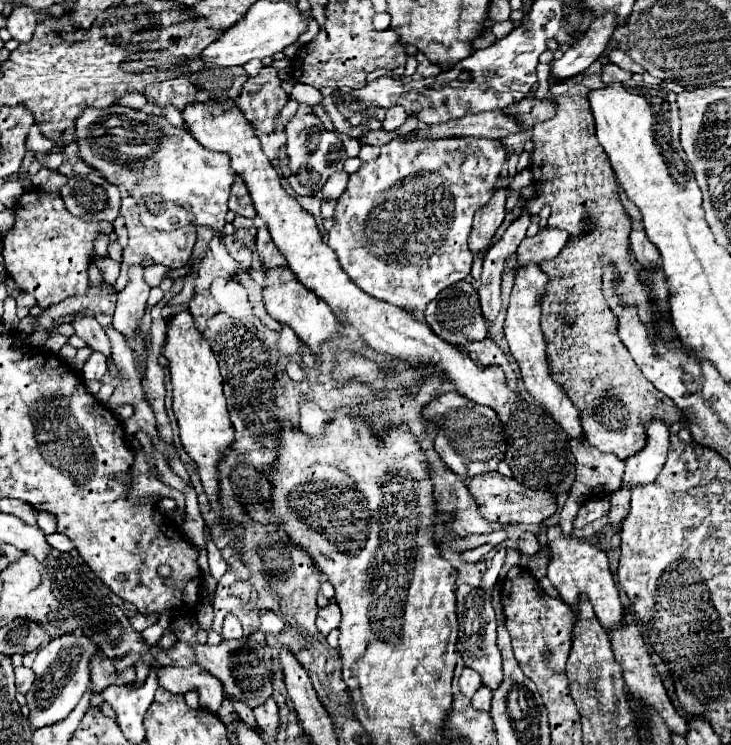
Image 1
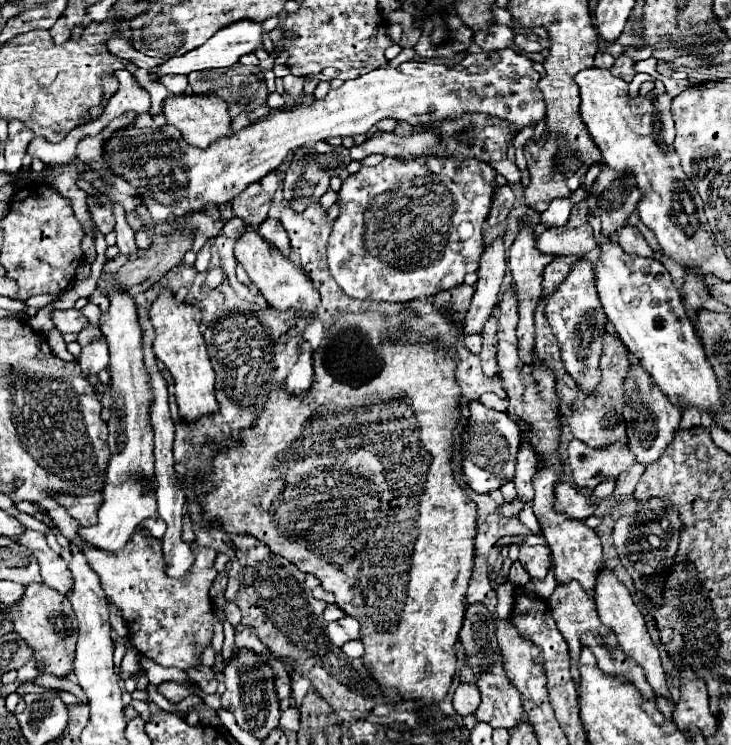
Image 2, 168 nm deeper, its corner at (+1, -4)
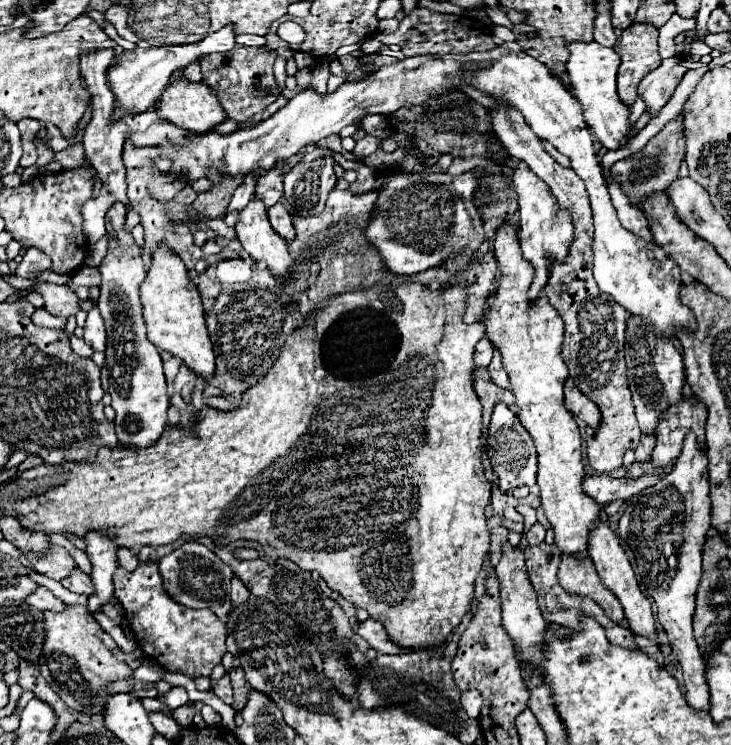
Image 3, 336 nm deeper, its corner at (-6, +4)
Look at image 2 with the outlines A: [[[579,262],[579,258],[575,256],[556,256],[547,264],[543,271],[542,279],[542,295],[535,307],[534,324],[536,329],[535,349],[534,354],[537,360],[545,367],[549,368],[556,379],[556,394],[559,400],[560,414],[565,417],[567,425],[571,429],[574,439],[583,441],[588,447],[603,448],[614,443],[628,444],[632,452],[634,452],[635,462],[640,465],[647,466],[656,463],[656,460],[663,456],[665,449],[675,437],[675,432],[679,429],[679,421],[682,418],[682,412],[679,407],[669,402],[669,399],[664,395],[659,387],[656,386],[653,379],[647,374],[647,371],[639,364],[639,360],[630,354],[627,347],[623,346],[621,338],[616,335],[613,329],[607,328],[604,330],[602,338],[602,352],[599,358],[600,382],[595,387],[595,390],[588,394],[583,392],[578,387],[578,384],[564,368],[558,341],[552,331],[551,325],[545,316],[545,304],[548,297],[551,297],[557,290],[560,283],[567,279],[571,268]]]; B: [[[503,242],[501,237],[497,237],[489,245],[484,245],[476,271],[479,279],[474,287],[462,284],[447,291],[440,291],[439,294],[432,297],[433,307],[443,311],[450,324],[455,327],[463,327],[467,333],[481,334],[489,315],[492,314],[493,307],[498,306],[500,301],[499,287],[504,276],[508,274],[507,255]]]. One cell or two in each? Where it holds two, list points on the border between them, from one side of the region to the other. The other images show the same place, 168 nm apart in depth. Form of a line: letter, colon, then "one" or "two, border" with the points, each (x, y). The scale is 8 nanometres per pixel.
A: two, border (631, 355), (629, 357), (630, 369), (623, 379), (625, 404), (621, 412), (628, 443)
B: two, border (474, 287), (464, 317), (463, 328)

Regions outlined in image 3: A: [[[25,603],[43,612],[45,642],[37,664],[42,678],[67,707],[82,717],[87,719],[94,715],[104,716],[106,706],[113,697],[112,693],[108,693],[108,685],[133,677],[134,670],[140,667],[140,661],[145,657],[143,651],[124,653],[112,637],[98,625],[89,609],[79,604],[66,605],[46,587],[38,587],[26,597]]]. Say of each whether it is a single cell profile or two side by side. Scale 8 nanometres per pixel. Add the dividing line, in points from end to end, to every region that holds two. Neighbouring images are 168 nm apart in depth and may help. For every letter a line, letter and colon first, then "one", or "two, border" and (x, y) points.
A: two, border (67, 605), (57, 612), (52, 610), (43, 612)

